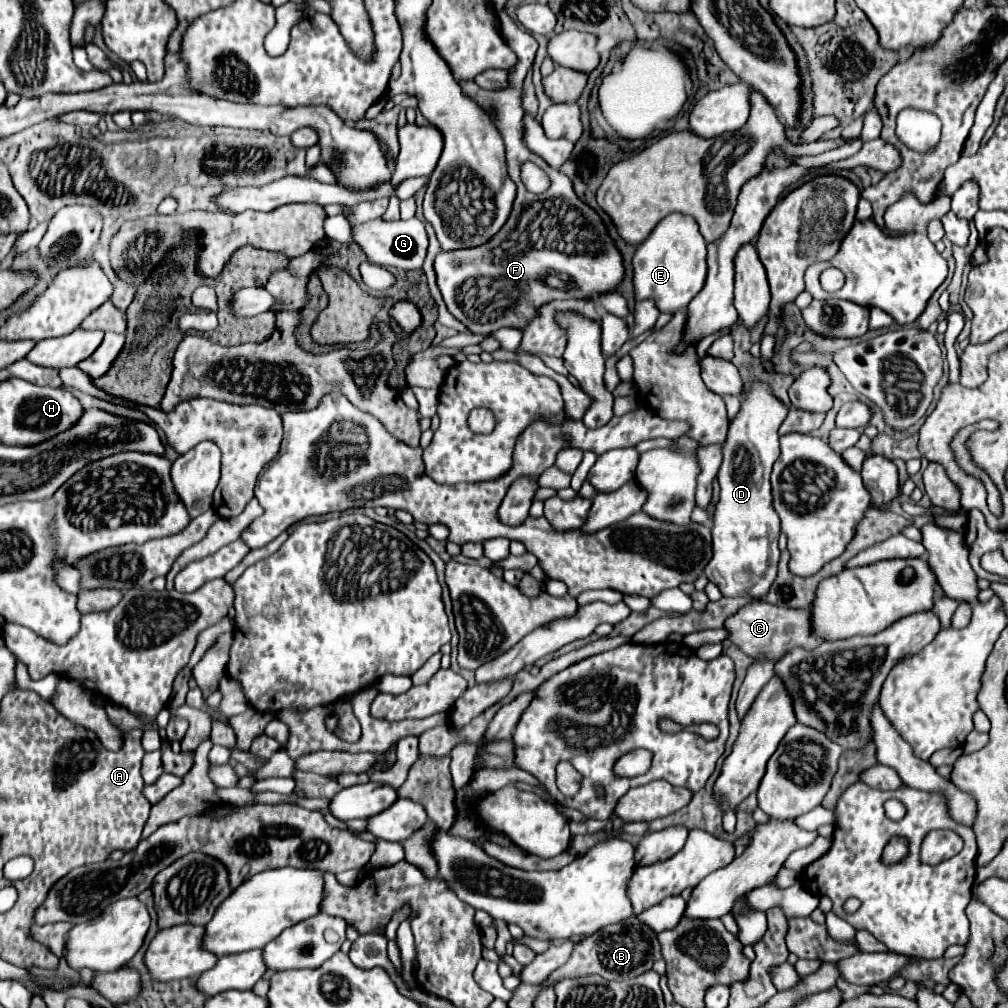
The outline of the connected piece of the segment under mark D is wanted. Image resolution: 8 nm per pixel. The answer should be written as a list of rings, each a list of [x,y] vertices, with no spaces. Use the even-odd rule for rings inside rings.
[[[750,380],[750,384],[742,388],[740,398],[742,404],[730,420],[724,442],[724,462],[718,470],[720,500],[712,518],[714,556],[706,564],[704,574],[722,590],[724,597],[764,598],[776,578],[780,558],[780,518],[772,508],[770,472],[780,456],[778,428],[788,416],[788,406],[774,394],[770,384],[760,380]]]

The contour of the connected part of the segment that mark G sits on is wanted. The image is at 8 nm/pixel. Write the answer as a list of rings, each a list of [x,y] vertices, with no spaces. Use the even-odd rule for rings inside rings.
[[[374,218],[368,222],[350,224],[350,228],[352,228],[354,242],[364,251],[369,262],[380,266],[396,266],[402,270],[422,268],[422,262],[426,258],[426,248],[428,248],[428,236],[426,236],[424,224],[418,218],[396,220],[396,222]]]

